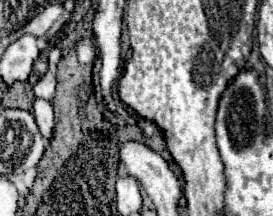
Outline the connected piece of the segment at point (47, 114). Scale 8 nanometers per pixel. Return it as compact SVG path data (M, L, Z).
M35 98L33 102L33 116L37 120L37 126L41 130L41 134L49 140L53 136L53 106L51 102L43 100L43 98Z

